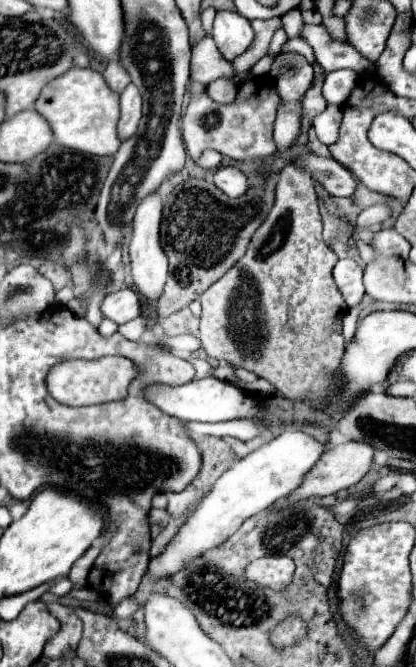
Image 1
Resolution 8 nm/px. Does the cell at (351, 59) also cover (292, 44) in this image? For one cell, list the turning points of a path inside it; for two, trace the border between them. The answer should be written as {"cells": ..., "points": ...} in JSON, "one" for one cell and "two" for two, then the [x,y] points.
{"cells":"two","points":[[300,37],[303,38],[314,49],[315,61]]}

